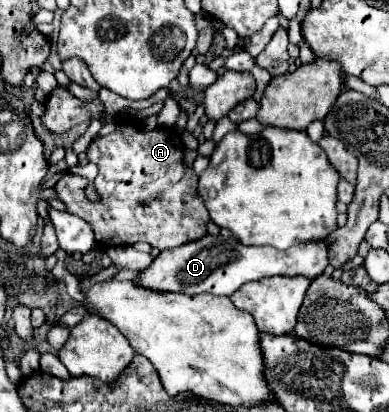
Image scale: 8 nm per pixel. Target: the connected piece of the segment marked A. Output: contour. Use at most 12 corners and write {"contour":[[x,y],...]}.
{"contour":[[121,122],[87,178],[53,186],[99,244],[159,250],[207,232],[173,128]]}

